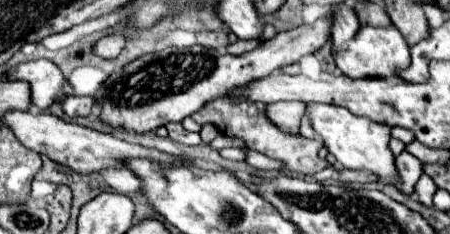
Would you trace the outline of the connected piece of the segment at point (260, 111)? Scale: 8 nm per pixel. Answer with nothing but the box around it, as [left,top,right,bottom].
[191,97,329,175]

